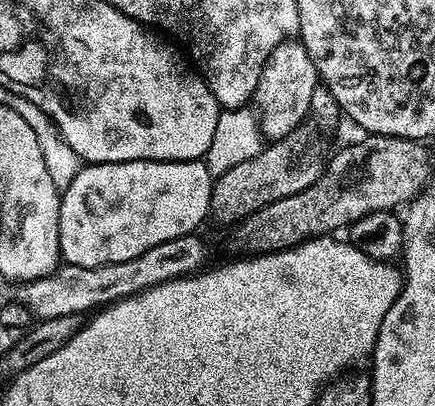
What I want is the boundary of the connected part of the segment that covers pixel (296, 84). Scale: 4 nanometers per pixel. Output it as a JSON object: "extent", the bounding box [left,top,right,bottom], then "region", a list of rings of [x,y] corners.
{"extent":[254,38,318,141],"region":[[[296,38],[282,41],[266,62],[266,66],[258,78],[254,97],[255,107],[260,115],[259,122],[263,135],[269,141],[283,140],[295,128],[301,127],[307,121],[304,119],[309,119],[314,90],[317,86],[318,73],[303,44]]]}

